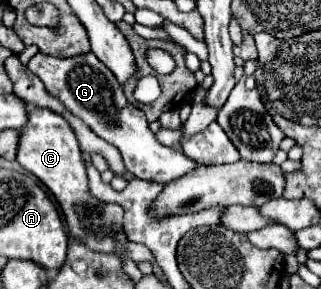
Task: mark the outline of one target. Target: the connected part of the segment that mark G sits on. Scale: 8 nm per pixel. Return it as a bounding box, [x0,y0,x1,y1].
[28,52,200,184]

